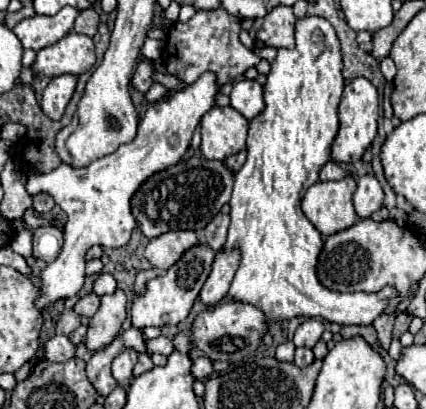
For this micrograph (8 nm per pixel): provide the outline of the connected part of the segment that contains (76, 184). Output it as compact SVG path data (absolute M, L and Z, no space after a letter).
M205 72L195 84L187 86L183 92L173 92L169 100L157 102L147 108L143 120L139 122L139 130L133 142L123 144L117 152L91 162L87 168L73 168L69 164L61 164L59 168L43 174L43 172L29 172L27 180L23 174L23 184L29 194L49 192L55 202L67 214L67 228L65 244L61 254L53 264L49 264L41 272L41 296L35 302L39 308L51 306L59 298L75 296L83 282L85 282L85 252L91 246L99 245L103 248L118 248L129 242L129 236L137 224L131 212L131 198L135 196L137 188L155 172L171 168L181 160L187 152L193 132L201 120L201 116L213 108L215 94L217 94L215 76Z

